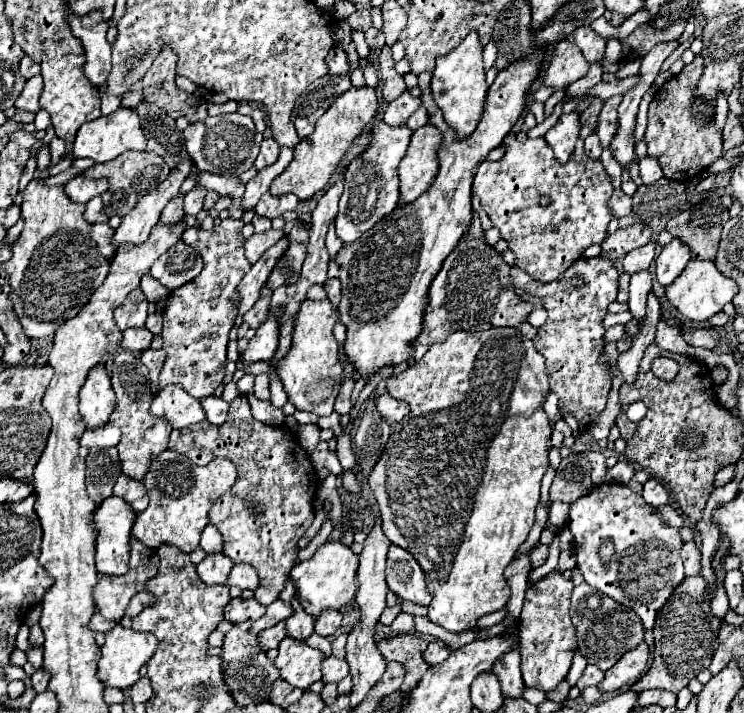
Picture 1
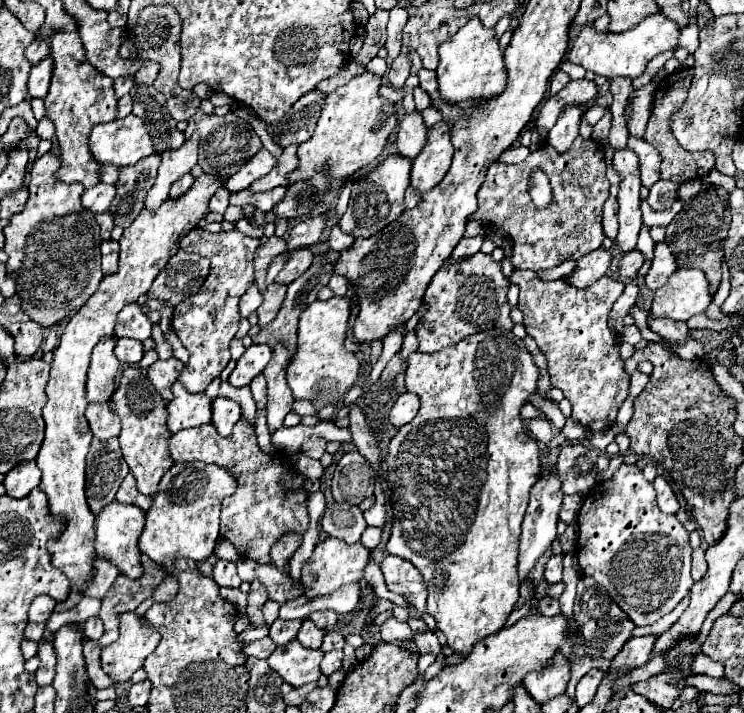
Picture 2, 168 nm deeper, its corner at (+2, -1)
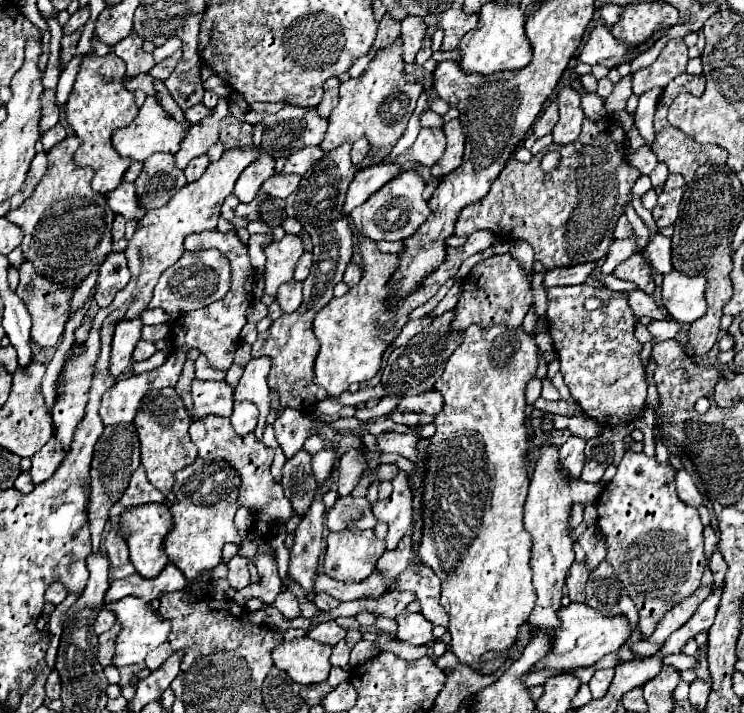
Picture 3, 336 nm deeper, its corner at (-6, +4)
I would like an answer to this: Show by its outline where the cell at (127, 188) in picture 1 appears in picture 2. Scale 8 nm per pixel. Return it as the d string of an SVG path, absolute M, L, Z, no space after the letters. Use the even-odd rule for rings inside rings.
M146 156L134 166L126 166L120 170L120 180L116 184L118 194L112 200L110 214L114 216L116 226L128 228L132 220L142 212L144 208L144 196L148 188L152 188L156 180L156 170L160 164L160 156Z

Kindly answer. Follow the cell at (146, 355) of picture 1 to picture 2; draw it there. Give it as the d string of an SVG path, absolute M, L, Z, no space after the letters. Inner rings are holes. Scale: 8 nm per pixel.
M178 358L158 360L148 368L148 378L164 400L172 400L172 384L176 382L180 368L184 368L184 364Z

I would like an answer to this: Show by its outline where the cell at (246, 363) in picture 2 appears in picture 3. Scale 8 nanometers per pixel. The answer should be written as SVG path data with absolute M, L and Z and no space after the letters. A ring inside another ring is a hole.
M254 357L244 365L244 373L236 385L234 391L234 399L236 401L252 401L258 411L260 411L260 419L258 419L258 429L256 435L260 439L262 427L266 423L266 415L268 415L268 405L270 405L270 389L266 383L266 377L270 373L270 357Z

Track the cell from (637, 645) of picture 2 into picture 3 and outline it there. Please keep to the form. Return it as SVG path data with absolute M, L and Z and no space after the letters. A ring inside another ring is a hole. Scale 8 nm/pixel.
M698 587L692 597L686 597L682 603L674 605L662 617L662 621L656 625L656 631L648 637L648 643L664 643L670 637L672 631L676 631L678 627L682 627L692 617L692 613L696 611L696 607L708 597L710 591L712 591L712 587Z

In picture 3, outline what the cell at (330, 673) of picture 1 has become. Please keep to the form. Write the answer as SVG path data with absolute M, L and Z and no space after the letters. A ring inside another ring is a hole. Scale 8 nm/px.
M338 641L338 643L334 645L332 655L330 655L330 663L332 663L332 665L338 665L338 667L344 667L344 665L348 665L348 657L350 657L348 645L346 645L344 641Z

